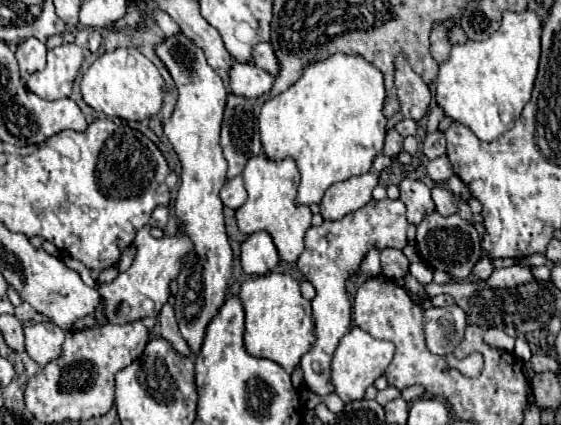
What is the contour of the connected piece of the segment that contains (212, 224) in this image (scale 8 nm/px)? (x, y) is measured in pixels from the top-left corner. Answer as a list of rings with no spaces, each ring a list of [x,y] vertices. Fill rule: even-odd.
[[[183,32],[161,40],[155,46],[155,54],[169,70],[179,92],[175,112],[163,126],[163,132],[181,162],[181,186],[175,200],[175,214],[181,232],[191,238],[195,248],[183,258],[183,270],[177,276],[179,294],[175,296],[175,316],[191,352],[197,354],[201,350],[209,320],[223,304],[233,266],[233,252],[225,232],[223,204],[219,198],[219,190],[227,180],[227,160],[223,158],[219,146],[227,90],[223,80],[207,64],[201,48],[197,48],[197,44],[193,44],[193,40],[189,40]]]

